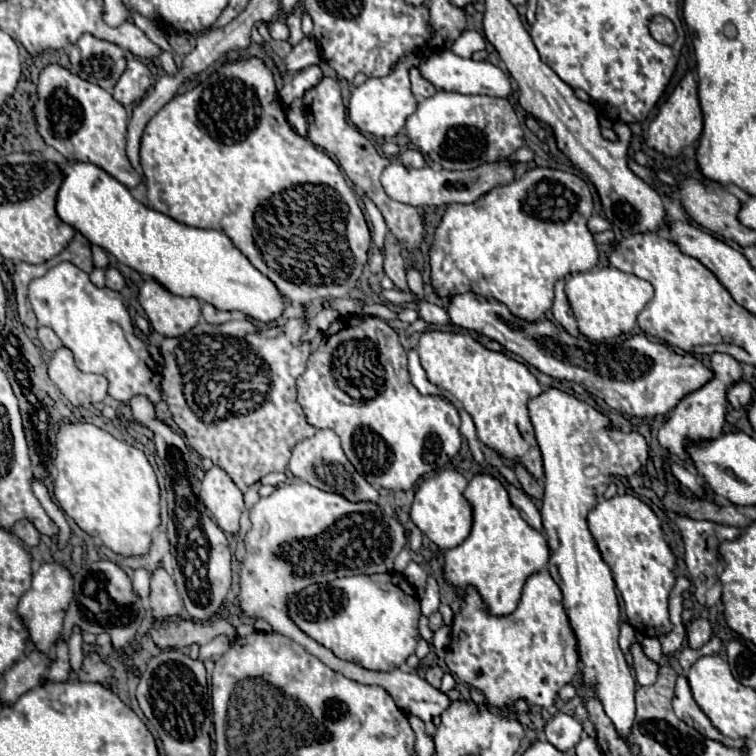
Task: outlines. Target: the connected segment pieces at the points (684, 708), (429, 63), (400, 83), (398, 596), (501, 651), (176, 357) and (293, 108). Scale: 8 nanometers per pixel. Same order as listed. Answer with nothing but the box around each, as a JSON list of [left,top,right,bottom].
[[674,676,730,746],[418,50,512,98],[348,52,418,138],[290,572,420,672],[444,572,578,710],[160,318,316,492],[286,100,308,136]]

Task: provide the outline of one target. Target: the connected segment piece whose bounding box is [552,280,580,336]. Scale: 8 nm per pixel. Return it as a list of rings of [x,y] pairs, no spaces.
[[[558,280],[556,282],[556,288],[554,288],[554,306],[552,306],[552,314],[554,314],[554,320],[566,328],[566,332],[570,332],[572,336],[578,336],[578,326],[576,326],[576,320],[574,320],[574,314],[570,310],[570,304],[568,304],[568,298],[566,298],[566,290],[564,290],[566,282],[564,280]]]

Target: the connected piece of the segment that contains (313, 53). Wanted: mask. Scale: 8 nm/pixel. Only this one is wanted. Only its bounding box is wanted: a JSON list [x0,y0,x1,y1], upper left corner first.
[284,38,320,74]

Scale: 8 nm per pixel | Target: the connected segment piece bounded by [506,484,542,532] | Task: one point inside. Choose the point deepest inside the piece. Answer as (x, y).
(529, 512)

